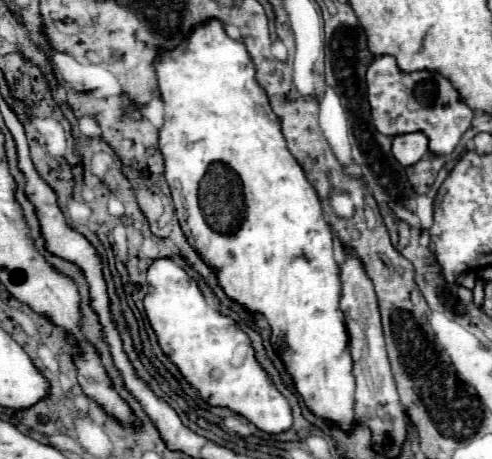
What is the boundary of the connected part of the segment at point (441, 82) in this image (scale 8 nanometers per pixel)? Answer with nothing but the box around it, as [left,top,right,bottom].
[367,56,473,154]

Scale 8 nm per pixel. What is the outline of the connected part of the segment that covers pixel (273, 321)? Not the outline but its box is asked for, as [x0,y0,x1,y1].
[155,20,355,430]

